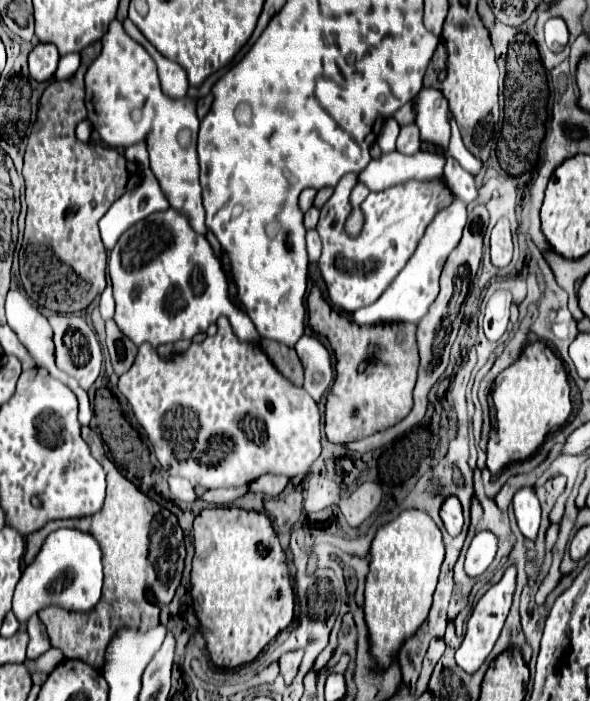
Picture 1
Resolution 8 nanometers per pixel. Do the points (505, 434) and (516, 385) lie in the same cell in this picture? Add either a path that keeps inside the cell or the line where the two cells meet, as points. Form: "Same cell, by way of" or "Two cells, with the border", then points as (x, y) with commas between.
Same cell, by way of (508, 410)

